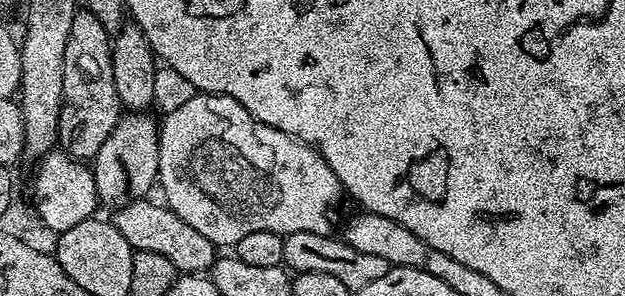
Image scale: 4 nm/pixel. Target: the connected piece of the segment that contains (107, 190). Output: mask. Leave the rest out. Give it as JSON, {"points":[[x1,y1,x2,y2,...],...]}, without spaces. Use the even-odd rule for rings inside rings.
{"points":[[126,112,119,117,116,128,100,144,100,152,92,159,96,180,98,201,103,207,127,206,138,198,147,197,158,181,158,131,159,123,154,122,153,113]]}

